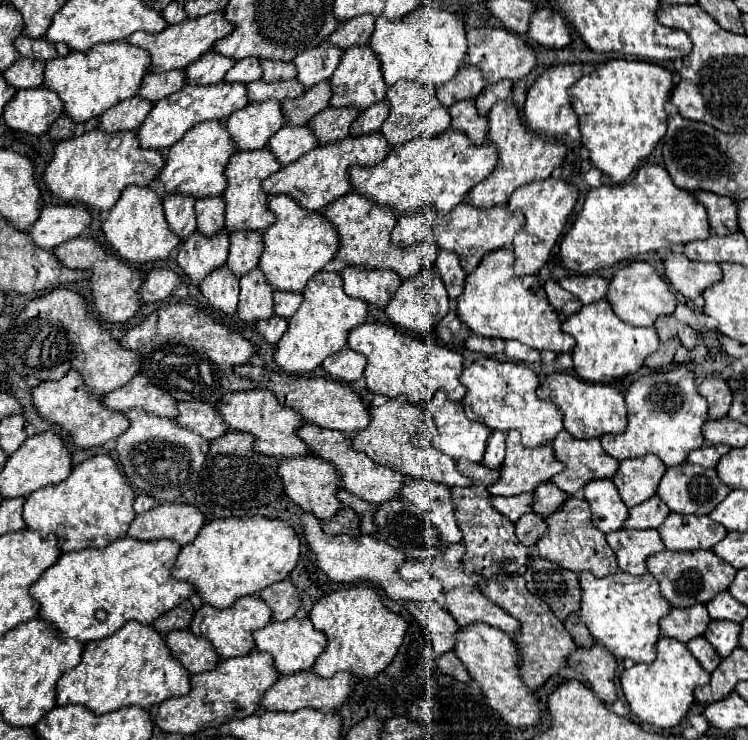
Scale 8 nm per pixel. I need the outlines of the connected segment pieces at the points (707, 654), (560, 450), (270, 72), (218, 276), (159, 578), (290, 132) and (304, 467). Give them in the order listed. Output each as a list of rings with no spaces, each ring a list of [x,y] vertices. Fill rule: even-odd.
[[[695,637],[695,639],[691,639],[691,641],[687,643],[687,647],[689,647],[689,651],[693,653],[693,657],[695,657],[709,673],[713,673],[713,671],[717,669],[721,657],[717,655],[717,651],[713,649],[713,645],[711,645],[705,637]]]
[[[563,429],[553,441],[553,449],[565,463],[565,471],[553,477],[553,483],[567,495],[575,495],[589,481],[611,479],[619,469],[619,461],[605,453],[599,439],[575,439]]]
[[[263,59],[261,67],[263,67],[263,79],[265,81],[285,81],[285,79],[293,79],[297,75],[297,69],[293,63]]]
[[[225,265],[211,271],[201,281],[199,289],[215,309],[229,313],[229,315],[235,313],[237,301],[239,301],[239,277],[229,273],[229,269]]]
[[[123,537],[101,549],[87,547],[83,551],[63,553],[31,587],[31,595],[41,605],[39,617],[57,625],[63,635],[79,639],[81,643],[105,639],[127,621],[151,625],[157,617],[195,593],[193,585],[177,581],[171,575],[179,551],[181,545],[169,539],[139,541]],[[101,609],[107,613],[103,621],[97,619],[97,611]]]
[[[307,125],[283,127],[269,141],[269,149],[275,153],[275,157],[283,165],[297,161],[301,155],[305,155],[307,151],[311,151],[315,147],[317,147],[317,137],[311,131],[311,127],[307,127]]]
[[[309,455],[309,457],[289,457],[281,459],[279,475],[285,485],[285,495],[295,501],[303,511],[313,513],[317,519],[333,519],[341,509],[343,503],[337,499],[337,489],[341,487],[339,471],[329,461]]]

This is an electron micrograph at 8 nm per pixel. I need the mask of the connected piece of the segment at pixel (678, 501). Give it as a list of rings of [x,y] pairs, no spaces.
[[[677,465],[673,469],[667,469],[665,477],[661,479],[661,485],[657,489],[657,495],[673,513],[691,513],[691,515],[709,515],[727,495],[731,493],[731,487],[725,485],[715,469],[705,469],[699,465]]]

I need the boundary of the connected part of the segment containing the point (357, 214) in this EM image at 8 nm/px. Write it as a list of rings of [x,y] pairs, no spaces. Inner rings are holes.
[[[349,191],[347,195],[339,197],[337,201],[329,203],[325,209],[325,217],[337,225],[341,251],[337,259],[343,259],[349,265],[365,265],[371,269],[391,269],[401,279],[413,277],[417,271],[431,267],[437,263],[439,245],[435,241],[421,241],[407,247],[397,247],[391,243],[391,231],[397,223],[397,213],[391,207],[377,205],[361,193]]]

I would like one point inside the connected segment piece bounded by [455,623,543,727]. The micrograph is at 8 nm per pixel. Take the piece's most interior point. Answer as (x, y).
(491, 656)

